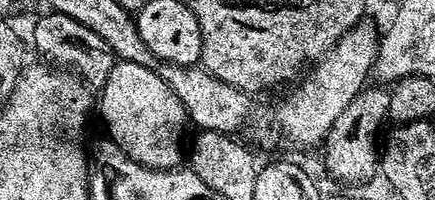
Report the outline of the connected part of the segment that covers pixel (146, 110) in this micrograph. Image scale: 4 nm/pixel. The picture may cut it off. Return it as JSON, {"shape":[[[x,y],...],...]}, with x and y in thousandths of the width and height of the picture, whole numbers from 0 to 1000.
{"shape":[[[269,305],[255,335],[255,375],[246,375],[246,415],[228,455],[228,545],[232,525],[232,585],[241,600],[241,645],[251,660],[248,700],[278,750],[285,780],[297,785],[310,815],[320,815],[340,845],[405,845],[421,805],[421,725],[407,710],[407,620],[421,605],[425,560],[421,515],[366,395],[356,355],[338,335],[320,335],[320,315],[292,315]]]}

